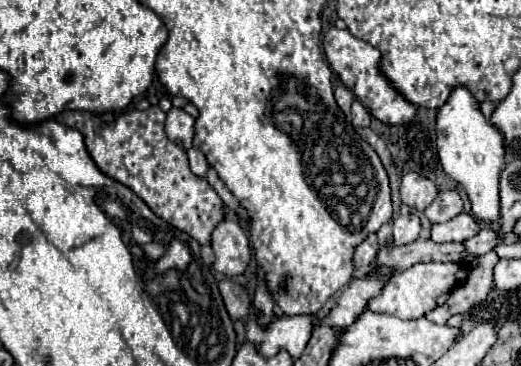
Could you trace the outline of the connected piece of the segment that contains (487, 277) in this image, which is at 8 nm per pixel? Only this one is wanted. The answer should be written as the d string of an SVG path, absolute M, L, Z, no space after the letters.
M495 251L477 257L471 267L469 279L449 293L449 299L445 305L429 311L425 317L429 321L443 325L443 323L447 323L447 319L451 315L467 313L473 305L485 301L491 287L493 287L493 267L497 261L499 261L499 257Z

